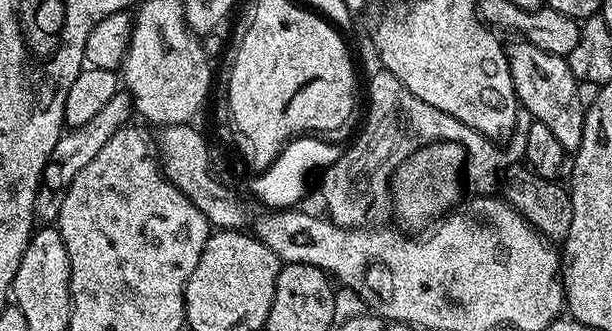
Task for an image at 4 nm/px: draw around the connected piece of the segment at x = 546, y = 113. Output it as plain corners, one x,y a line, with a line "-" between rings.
517,42
506,47
506,56
521,110
533,122
548,125
548,129
552,129
552,134
560,140
560,145
564,145
566,152
578,151
584,137
582,126
586,120
586,112
580,105
579,82
575,79
569,62
561,55
544,53
544,49
536,49
536,45
531,43

